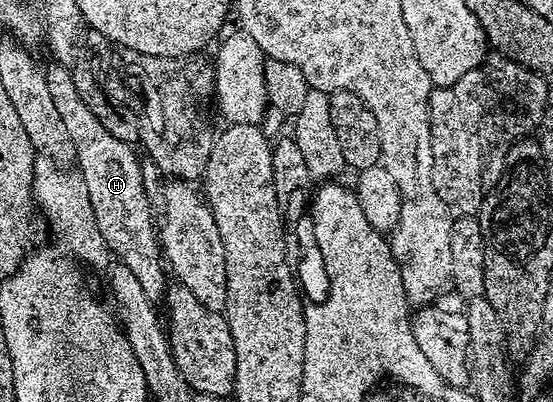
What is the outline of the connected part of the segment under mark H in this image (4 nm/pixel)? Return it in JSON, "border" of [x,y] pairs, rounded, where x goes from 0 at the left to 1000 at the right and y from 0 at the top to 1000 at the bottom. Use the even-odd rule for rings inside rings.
{"border":[[[98,159],[105,162],[81,164],[80,172],[92,259],[130,353],[141,438],[156,465],[170,550],[192,622],[244,687],[268,749],[288,756],[298,741],[304,694],[300,699],[293,679],[289,602],[280,552],[273,550],[271,510],[242,366],[188,323],[141,239],[128,174],[108,164],[114,159]]]}

